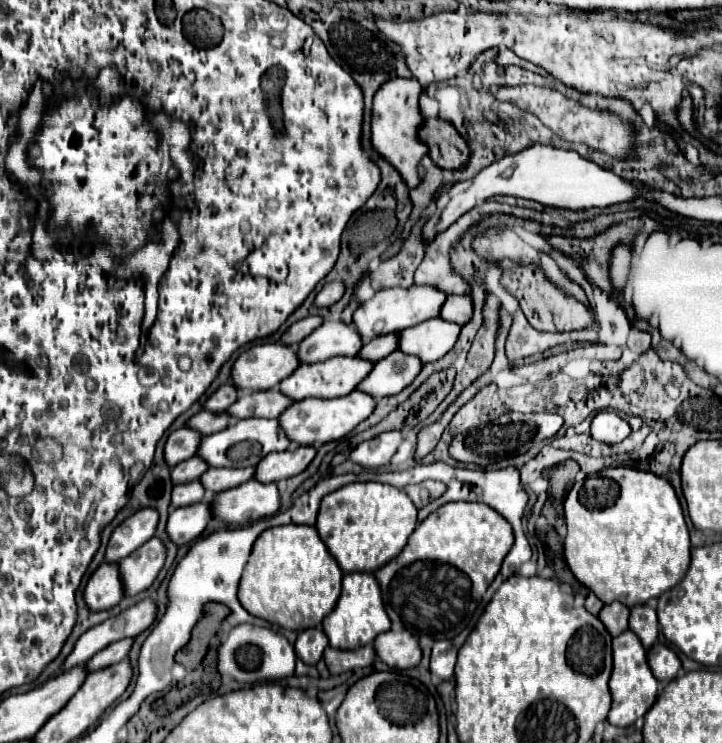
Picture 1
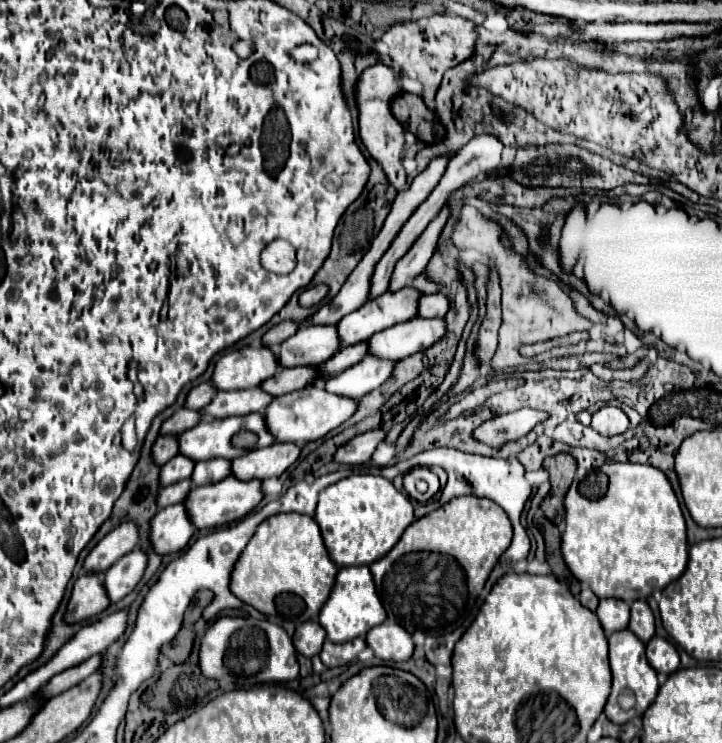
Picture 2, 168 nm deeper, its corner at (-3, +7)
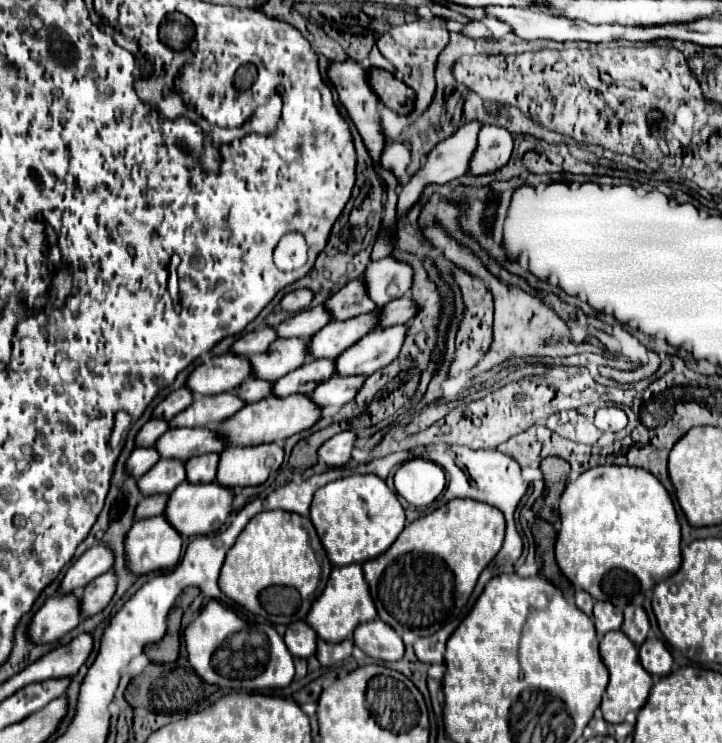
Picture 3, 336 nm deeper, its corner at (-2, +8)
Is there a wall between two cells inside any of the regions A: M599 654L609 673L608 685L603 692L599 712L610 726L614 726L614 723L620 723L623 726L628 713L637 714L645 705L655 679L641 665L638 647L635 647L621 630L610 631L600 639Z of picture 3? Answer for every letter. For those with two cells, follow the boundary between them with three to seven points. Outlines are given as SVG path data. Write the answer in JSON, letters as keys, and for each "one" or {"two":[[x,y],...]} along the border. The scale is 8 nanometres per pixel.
{"A":"one"}

